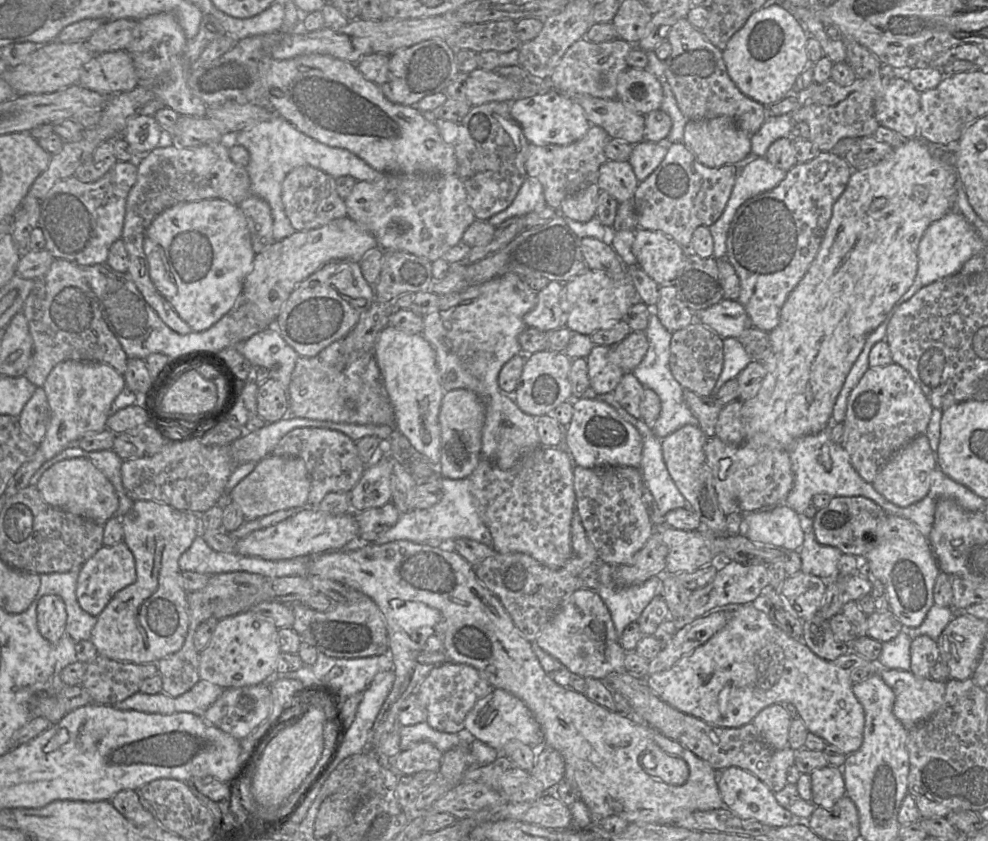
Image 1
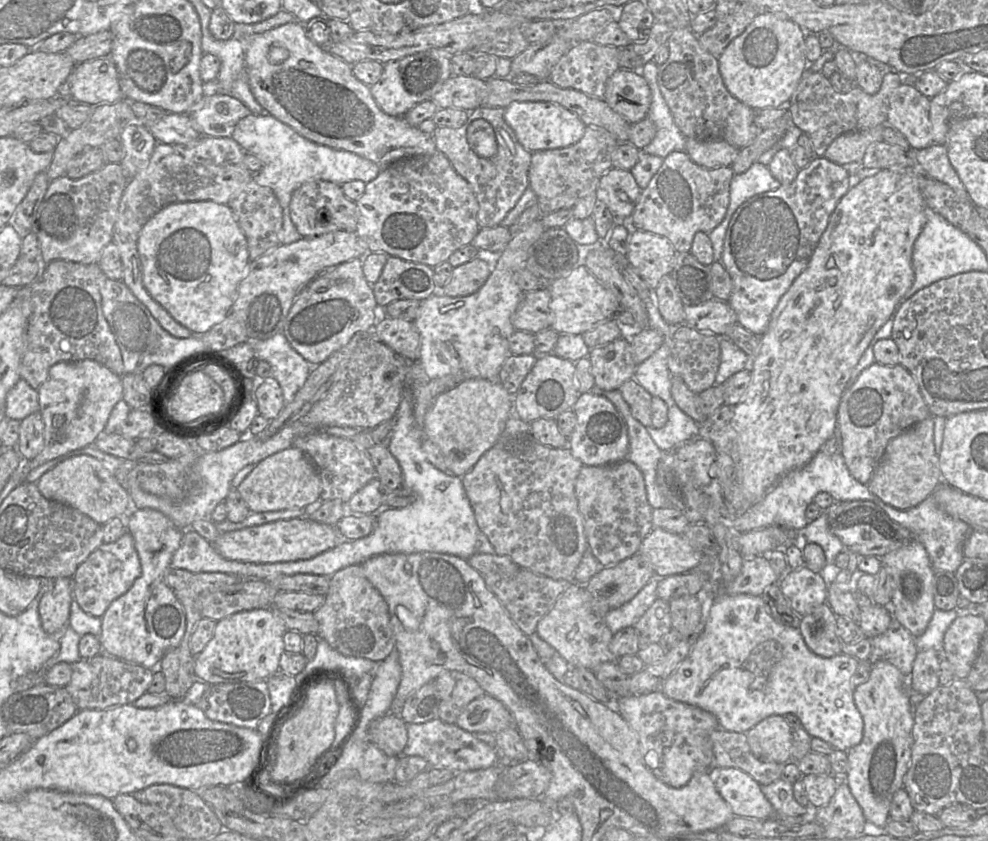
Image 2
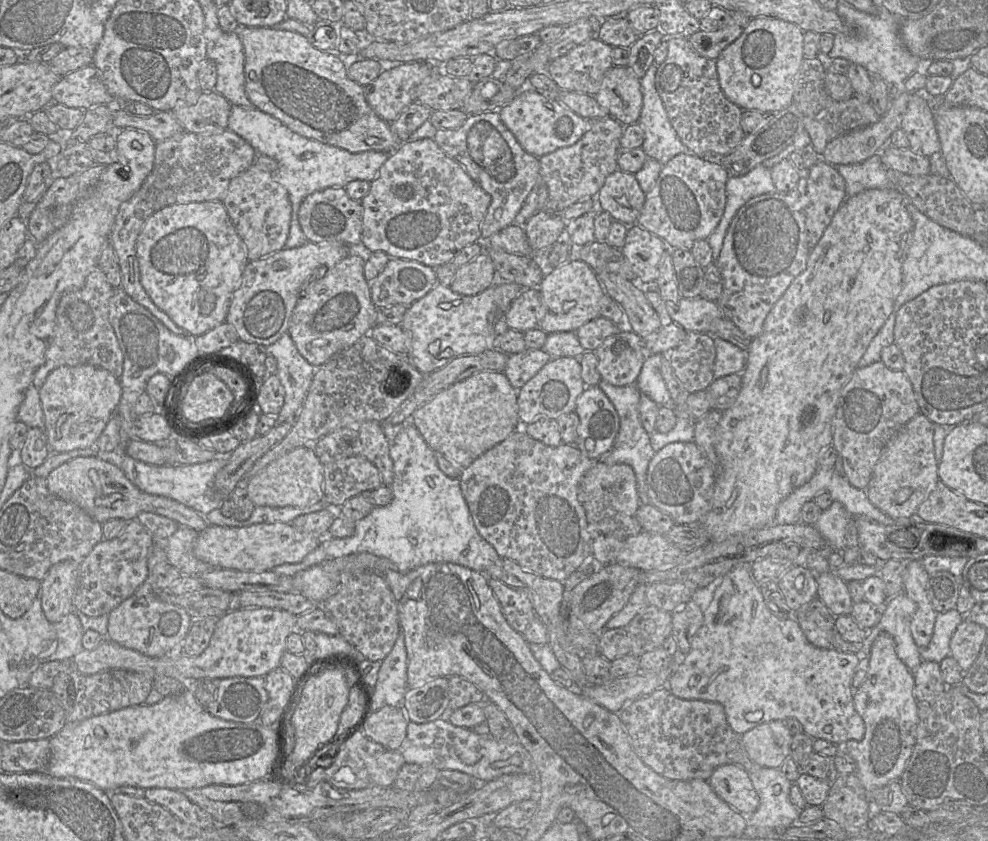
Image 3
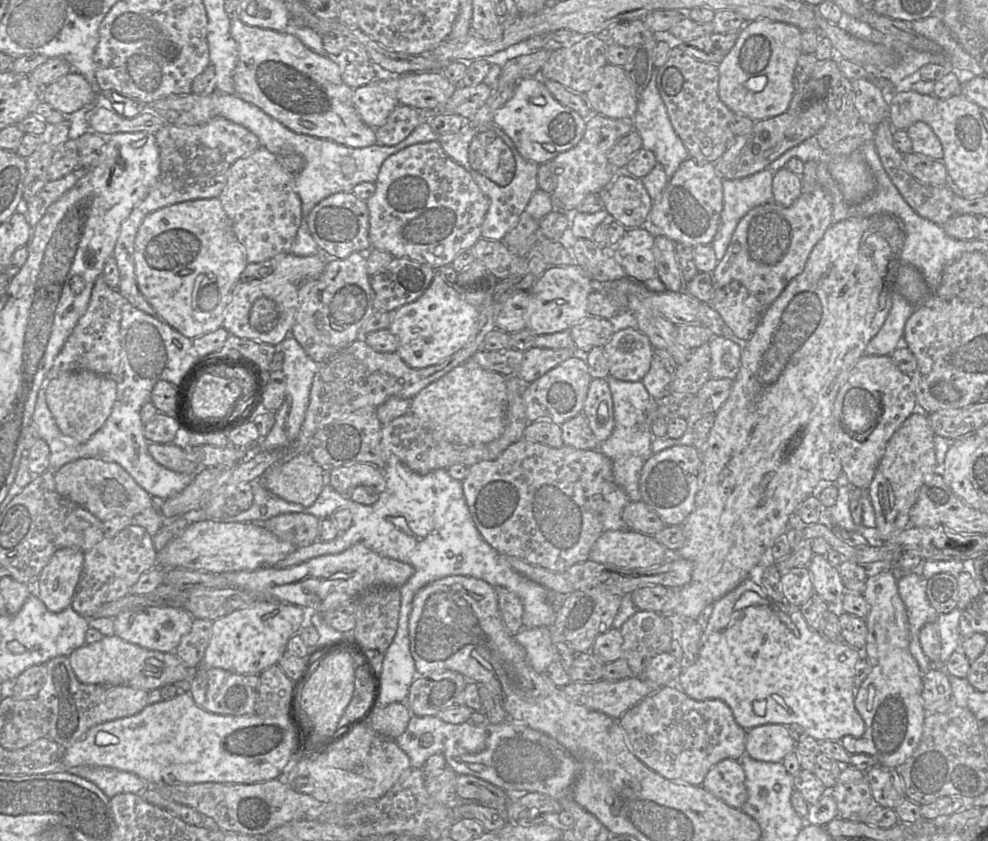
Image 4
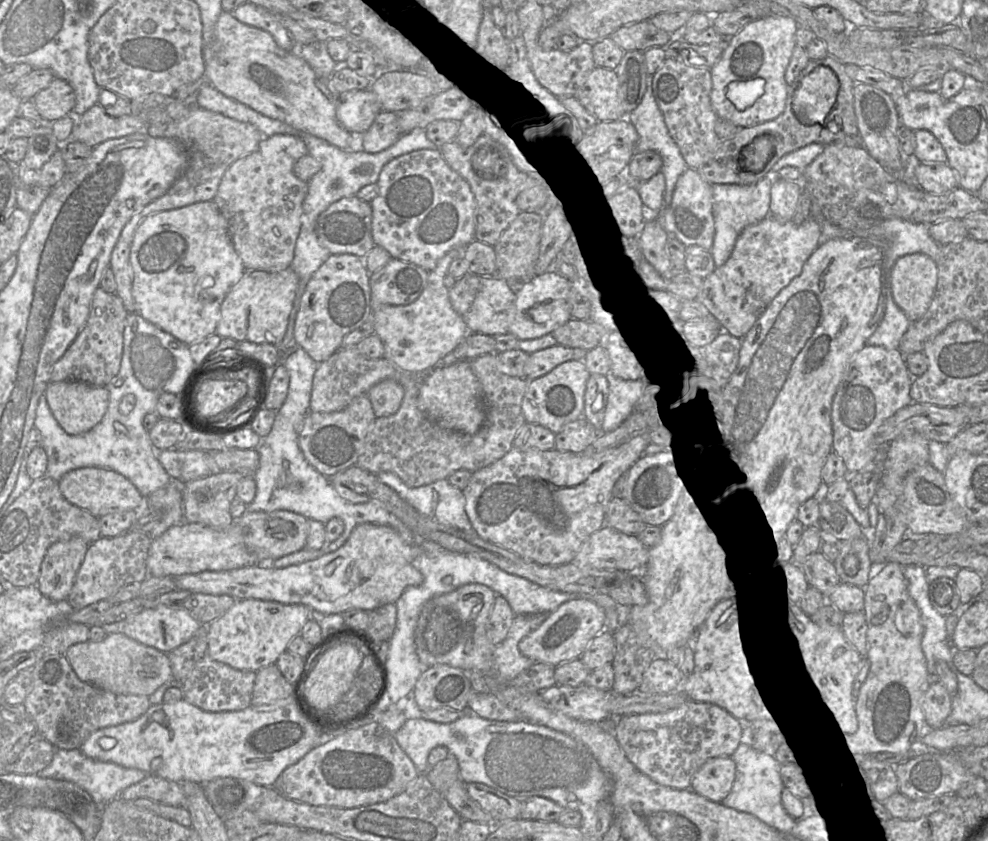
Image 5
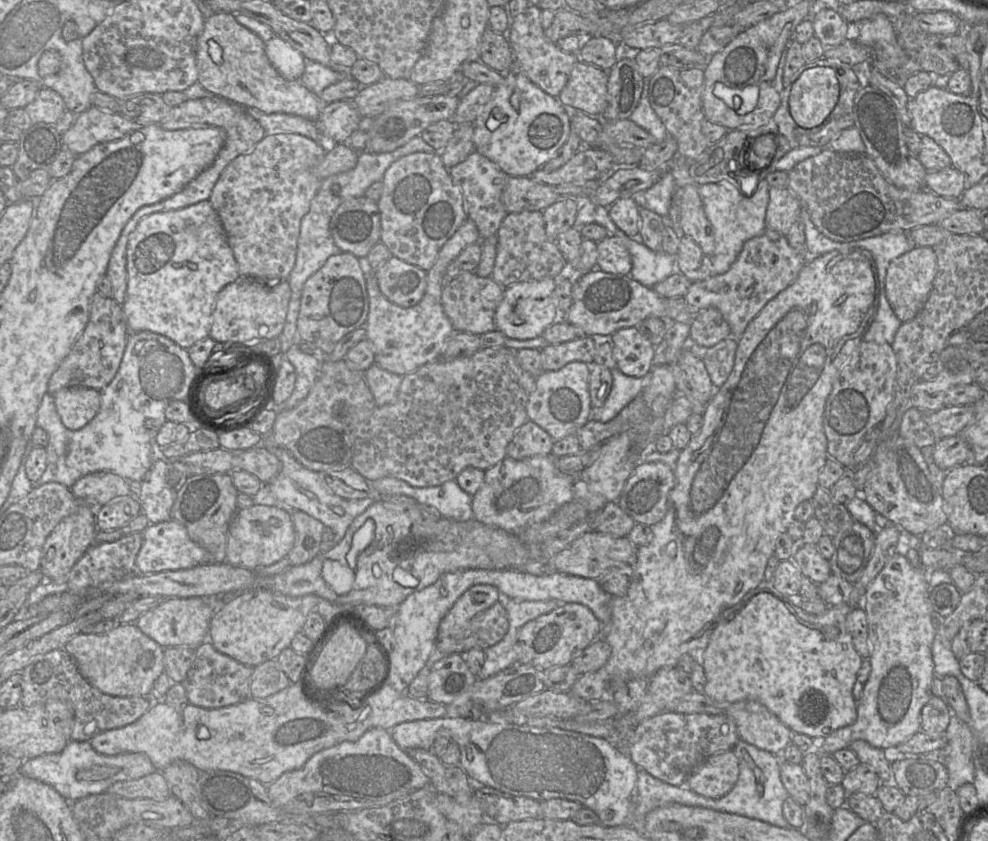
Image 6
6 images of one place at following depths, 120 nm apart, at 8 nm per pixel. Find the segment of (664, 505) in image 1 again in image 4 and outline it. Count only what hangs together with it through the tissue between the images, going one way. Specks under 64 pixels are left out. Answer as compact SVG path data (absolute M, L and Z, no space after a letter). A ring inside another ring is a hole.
M608 375L605 380L611 391L614 409L614 429L611 436L598 445L598 450L613 464L613 482L629 497L631 502L641 501L639 478L642 467L652 456L653 436L649 428L651 397L641 381L620 381Z

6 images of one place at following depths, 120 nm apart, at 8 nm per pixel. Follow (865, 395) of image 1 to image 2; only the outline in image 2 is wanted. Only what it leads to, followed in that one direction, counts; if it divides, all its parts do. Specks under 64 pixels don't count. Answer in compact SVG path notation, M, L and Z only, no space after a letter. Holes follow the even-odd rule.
M877 362L864 369L853 385L846 390L837 410L837 431L842 440L842 453L851 476L867 485L888 443L904 430L930 417L930 412L911 374L901 365L885 366Z

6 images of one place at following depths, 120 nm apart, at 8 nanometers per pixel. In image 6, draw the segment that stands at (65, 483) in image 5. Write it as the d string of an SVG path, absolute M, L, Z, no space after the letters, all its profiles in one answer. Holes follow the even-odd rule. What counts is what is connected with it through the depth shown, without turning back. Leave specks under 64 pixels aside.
M95 472L78 479L70 488L80 501L94 508L118 496L134 494L134 486L112 472Z

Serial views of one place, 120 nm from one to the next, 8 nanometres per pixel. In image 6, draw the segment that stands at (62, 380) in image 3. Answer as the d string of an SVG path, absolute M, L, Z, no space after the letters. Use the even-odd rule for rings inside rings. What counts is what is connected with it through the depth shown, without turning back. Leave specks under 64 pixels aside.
M67 387L53 394L57 413L69 430L89 423L100 408L100 391L88 387Z

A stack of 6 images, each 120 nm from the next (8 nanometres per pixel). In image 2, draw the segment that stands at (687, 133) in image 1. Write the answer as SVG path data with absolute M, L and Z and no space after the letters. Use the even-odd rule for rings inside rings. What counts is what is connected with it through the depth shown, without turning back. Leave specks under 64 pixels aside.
M686 138L685 151L694 163L713 169L731 167L740 149L723 140L700 141Z

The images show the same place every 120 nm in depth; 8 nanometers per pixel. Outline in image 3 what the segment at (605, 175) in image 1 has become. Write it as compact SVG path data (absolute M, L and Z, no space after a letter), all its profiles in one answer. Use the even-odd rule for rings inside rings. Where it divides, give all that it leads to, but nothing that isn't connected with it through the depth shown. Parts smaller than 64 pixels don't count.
M616 170L606 178L596 202L614 221L632 226L637 223L645 197L634 174Z

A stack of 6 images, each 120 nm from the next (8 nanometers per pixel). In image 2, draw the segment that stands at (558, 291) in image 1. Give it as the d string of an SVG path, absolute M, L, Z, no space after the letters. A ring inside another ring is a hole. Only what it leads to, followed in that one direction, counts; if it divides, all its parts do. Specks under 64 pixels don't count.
M547 287L524 293L511 317L514 328L532 334L549 329L553 322L550 301L551 295Z

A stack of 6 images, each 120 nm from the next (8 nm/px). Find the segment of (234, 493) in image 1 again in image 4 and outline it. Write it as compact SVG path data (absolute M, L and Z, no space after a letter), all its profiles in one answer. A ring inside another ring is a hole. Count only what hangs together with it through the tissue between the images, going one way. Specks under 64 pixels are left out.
M305 451L267 469L261 483L285 501L309 507L327 483L327 473Z

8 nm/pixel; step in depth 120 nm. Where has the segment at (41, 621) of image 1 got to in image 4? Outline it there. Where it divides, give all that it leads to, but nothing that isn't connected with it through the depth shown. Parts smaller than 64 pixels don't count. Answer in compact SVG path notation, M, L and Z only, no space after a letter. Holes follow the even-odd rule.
M79 548L59 549L42 570L38 578L39 598L49 611L60 613L71 606L84 554Z

